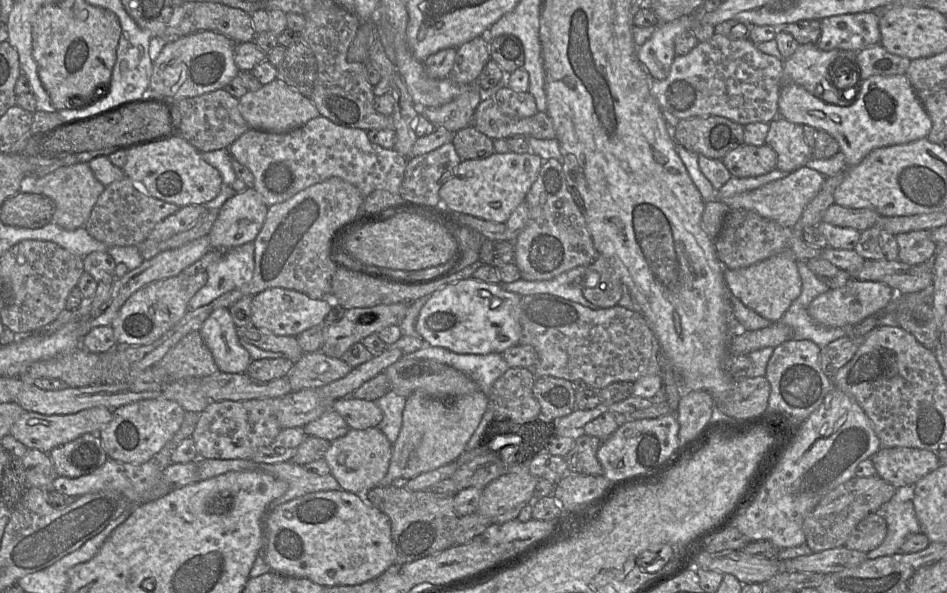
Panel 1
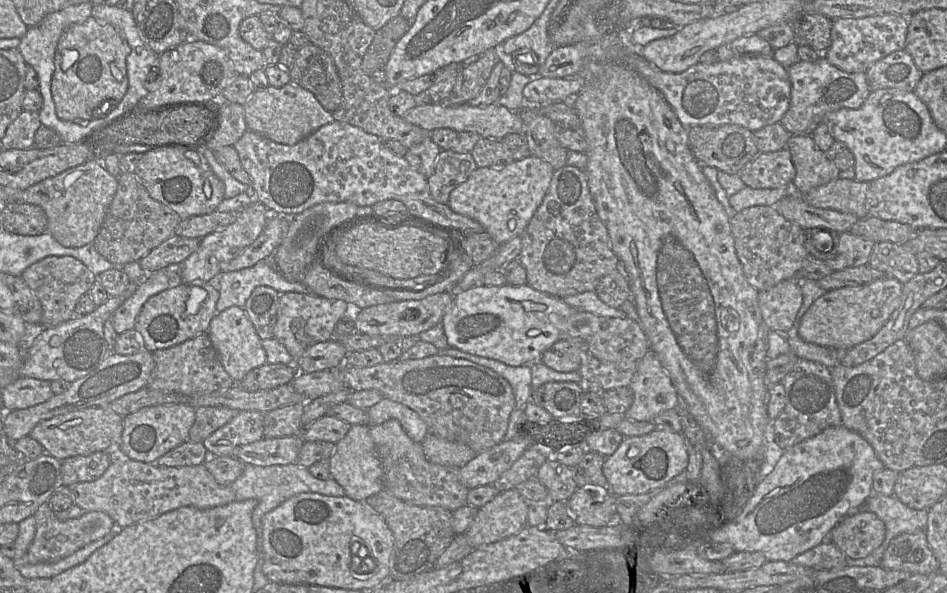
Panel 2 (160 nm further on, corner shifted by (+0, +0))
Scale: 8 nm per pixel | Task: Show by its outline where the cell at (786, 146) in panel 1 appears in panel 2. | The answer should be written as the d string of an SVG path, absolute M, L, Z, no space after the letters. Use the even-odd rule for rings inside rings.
M791 135L786 148L796 170L793 189L801 194L839 178L839 168L819 149L812 135Z

